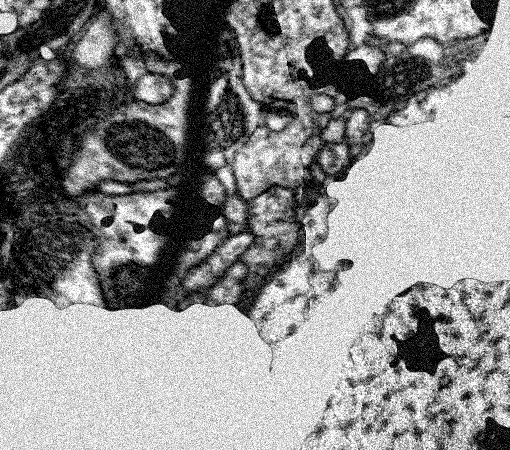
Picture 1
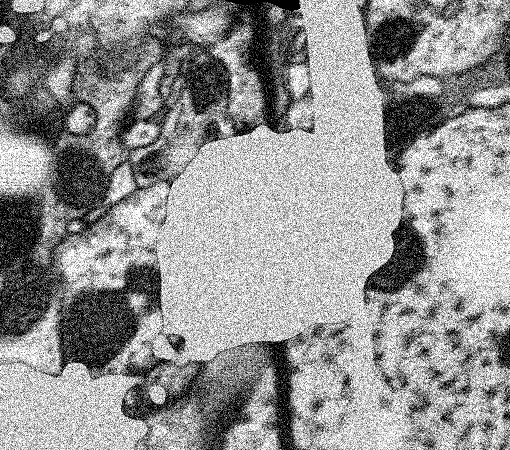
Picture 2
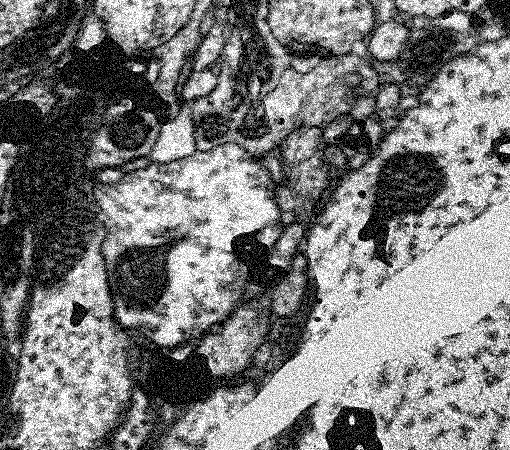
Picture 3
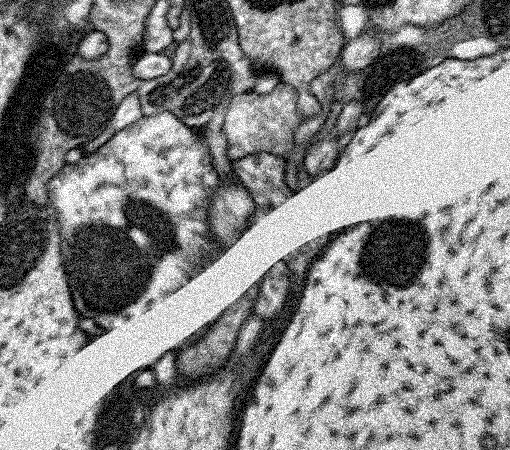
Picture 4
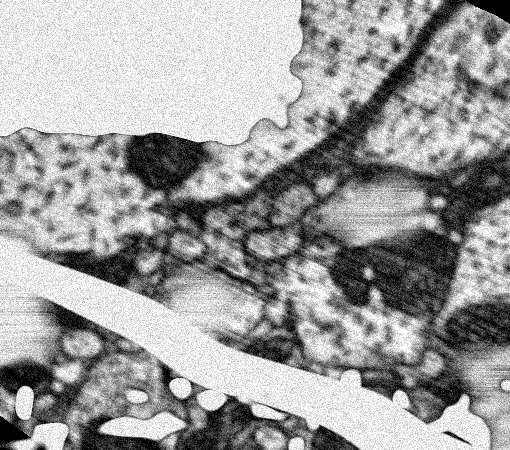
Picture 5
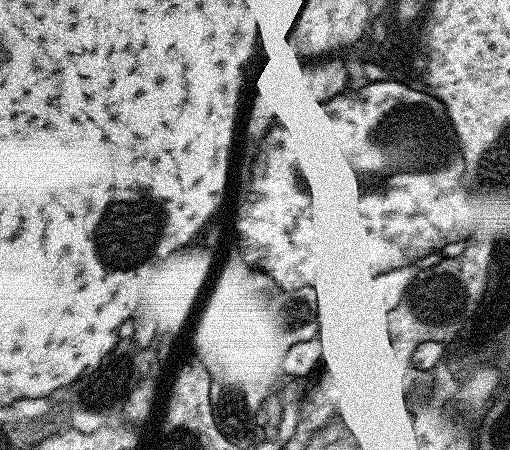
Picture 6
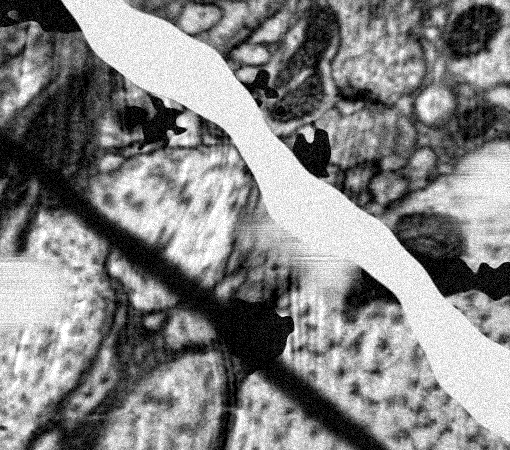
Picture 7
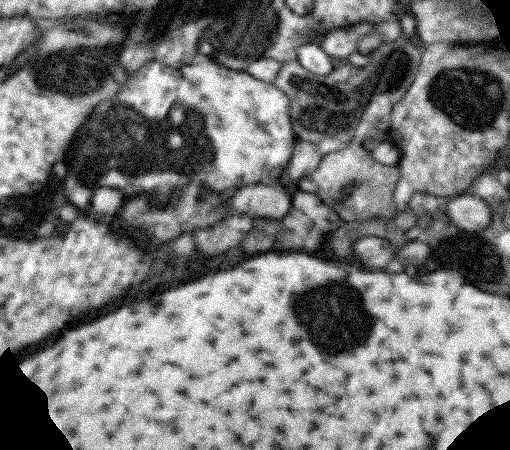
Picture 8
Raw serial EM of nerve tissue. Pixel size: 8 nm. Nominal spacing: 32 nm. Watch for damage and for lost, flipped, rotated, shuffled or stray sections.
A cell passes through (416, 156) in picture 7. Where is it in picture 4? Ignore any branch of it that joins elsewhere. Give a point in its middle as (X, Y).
(351, 115)

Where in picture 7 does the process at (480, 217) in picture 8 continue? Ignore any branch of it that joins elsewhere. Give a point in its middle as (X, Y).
(435, 106)

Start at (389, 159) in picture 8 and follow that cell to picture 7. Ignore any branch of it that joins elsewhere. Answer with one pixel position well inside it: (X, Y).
(346, 107)

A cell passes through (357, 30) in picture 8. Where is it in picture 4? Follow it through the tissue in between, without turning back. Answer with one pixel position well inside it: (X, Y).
(159, 35)

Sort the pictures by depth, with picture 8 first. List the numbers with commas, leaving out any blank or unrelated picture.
8, 5, 4, 2, 6, 1, 3, 7

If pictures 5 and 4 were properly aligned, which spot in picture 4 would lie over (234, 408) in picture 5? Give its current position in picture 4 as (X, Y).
(201, 75)

